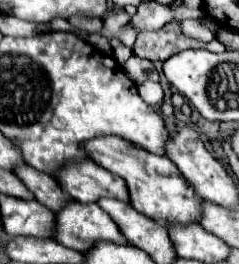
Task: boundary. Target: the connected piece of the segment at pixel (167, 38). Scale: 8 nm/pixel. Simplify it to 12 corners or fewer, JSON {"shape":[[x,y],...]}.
{"shape":[[178,20],[162,30],[140,32],[134,56],[164,62],[184,48],[222,52],[218,40],[182,34]]}

